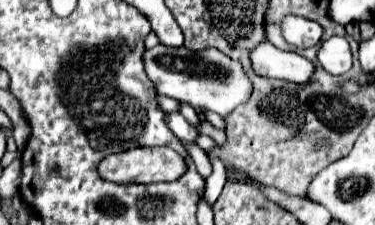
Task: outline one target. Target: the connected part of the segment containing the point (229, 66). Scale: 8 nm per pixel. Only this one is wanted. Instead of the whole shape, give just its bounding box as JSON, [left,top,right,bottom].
[143,45,251,115]

